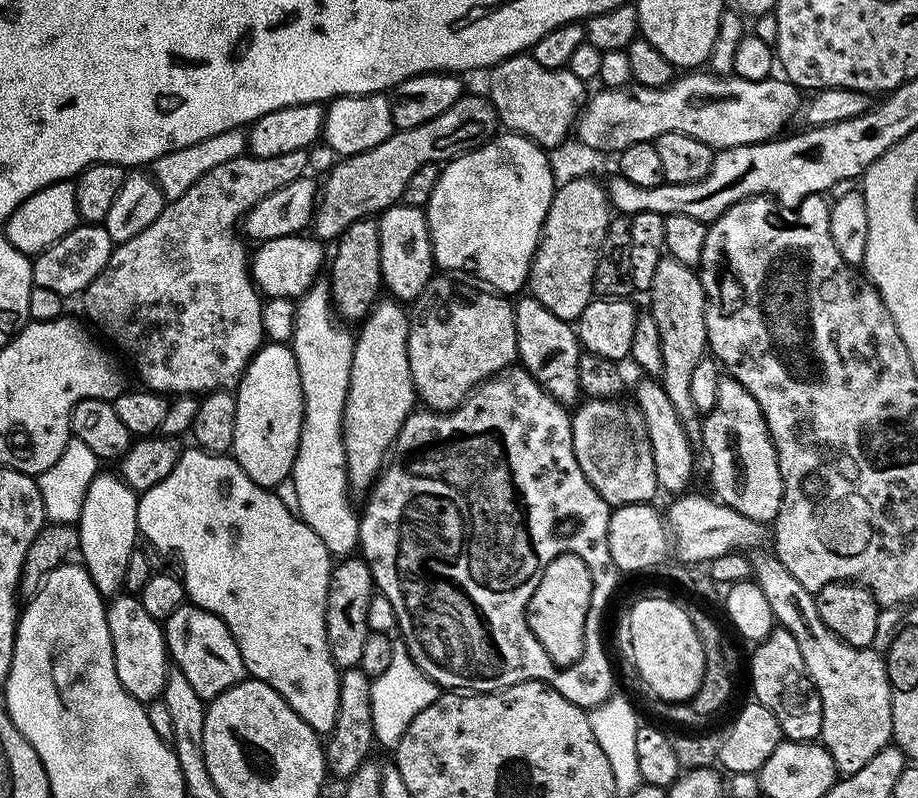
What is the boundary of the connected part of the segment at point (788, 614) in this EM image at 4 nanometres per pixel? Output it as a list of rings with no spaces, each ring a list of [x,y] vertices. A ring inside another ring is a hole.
[[[775,551],[751,553],[752,576],[756,585],[762,590],[762,594],[766,598],[766,602],[770,602],[770,610],[774,617],[775,623],[790,630],[790,634],[794,634],[794,642],[798,642],[798,650],[802,650],[802,662],[806,662],[806,670],[812,679],[812,686],[822,698],[822,726],[820,727],[820,740],[826,746],[826,750],[830,750],[830,754],[836,763],[837,773],[847,774],[854,770],[862,770],[862,766],[866,766],[866,762],[870,762],[870,758],[874,758],[874,754],[878,754],[878,750],[882,750],[892,740],[892,684],[888,681],[888,670],[886,660],[879,651],[872,648],[855,648],[850,646],[842,638],[838,638],[838,634],[834,634],[834,630],[830,630],[826,626],[826,622],[822,622],[822,618],[818,614],[818,606],[813,593],[806,590],[806,586],[802,586],[802,582],[798,582],[798,578],[794,578],[794,574],[790,574],[790,570],[786,570],[786,566],[782,566],[782,562],[777,558]]]

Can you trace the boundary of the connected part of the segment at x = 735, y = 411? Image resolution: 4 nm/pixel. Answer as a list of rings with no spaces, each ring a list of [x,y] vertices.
[[[731,378],[721,379],[718,398],[702,420],[703,444],[715,499],[746,518],[771,525],[782,506],[784,483],[764,415],[746,386]]]

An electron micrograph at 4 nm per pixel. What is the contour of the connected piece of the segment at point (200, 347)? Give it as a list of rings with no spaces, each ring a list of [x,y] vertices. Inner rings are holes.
[[[307,151],[278,154],[278,158],[258,158],[251,154],[245,154],[230,162],[222,162],[222,166],[214,166],[214,170],[210,170],[210,174],[202,174],[202,178],[198,178],[198,182],[194,182],[194,186],[190,186],[190,190],[186,190],[186,194],[182,194],[182,198],[167,201],[162,214],[158,214],[158,218],[154,218],[154,222],[150,222],[150,226],[146,226],[146,230],[134,234],[134,238],[113,247],[110,262],[106,262],[102,274],[98,274],[98,278],[94,278],[94,282],[90,282],[90,286],[82,294],[84,312],[132,359],[132,364],[136,367],[141,382],[144,383],[141,385],[145,389],[161,394],[207,394],[221,390],[232,390],[239,385],[248,368],[248,363],[252,361],[254,354],[265,343],[266,337],[262,326],[262,310],[265,301],[262,299],[260,289],[252,280],[250,248],[247,248],[249,245],[242,239],[238,225],[243,221],[244,215],[257,202],[266,198],[266,194],[270,194],[305,175],[309,171],[308,155]]]

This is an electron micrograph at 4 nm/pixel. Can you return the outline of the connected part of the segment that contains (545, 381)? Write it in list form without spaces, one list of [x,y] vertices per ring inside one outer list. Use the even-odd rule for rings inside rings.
[[[530,294],[521,295],[520,298],[514,304],[516,354],[519,363],[558,403],[575,405],[582,396],[578,380],[578,362],[582,349],[575,327],[569,321],[558,318],[558,314],[550,314],[550,310],[546,310],[538,298]]]

